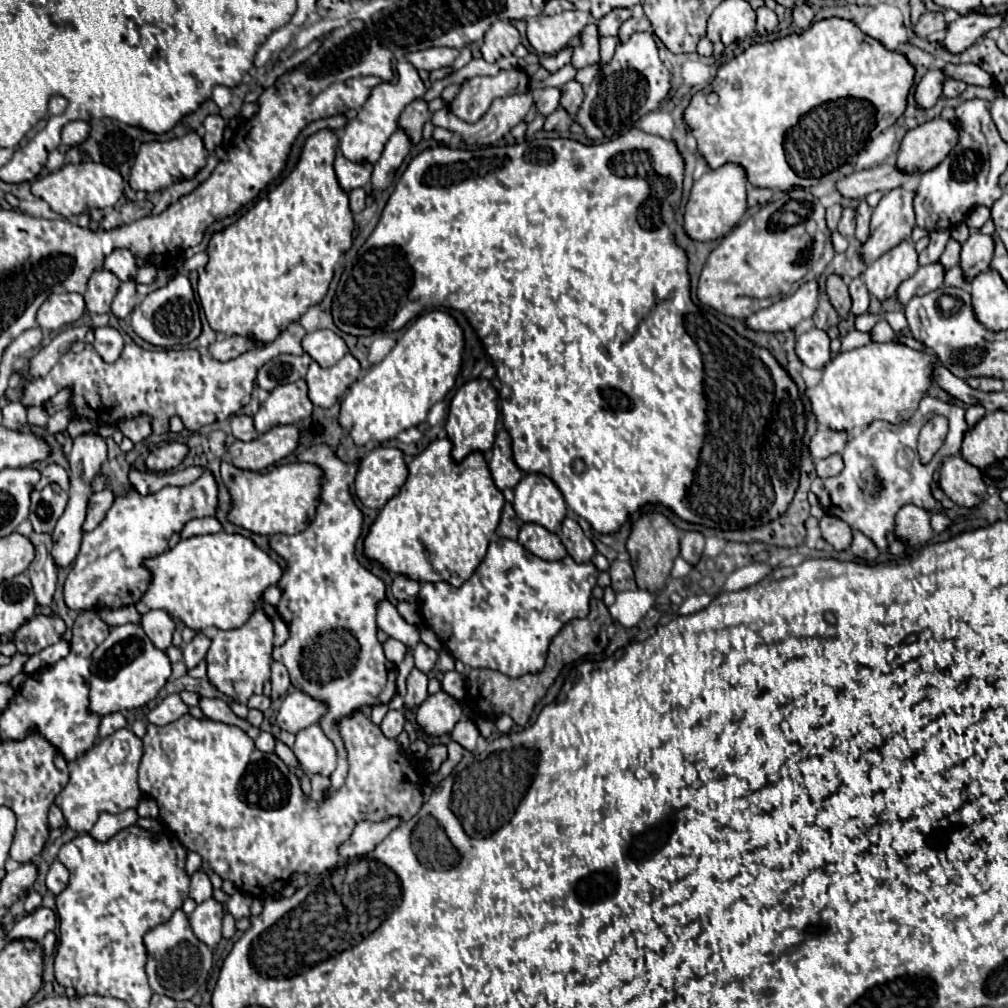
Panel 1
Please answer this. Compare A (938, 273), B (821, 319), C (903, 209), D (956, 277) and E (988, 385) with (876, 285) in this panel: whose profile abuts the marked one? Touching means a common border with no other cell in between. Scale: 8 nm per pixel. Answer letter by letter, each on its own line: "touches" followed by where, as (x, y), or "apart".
A: touches (905, 279)
B: apart
C: touches (889, 250)
D: apart
E: apart

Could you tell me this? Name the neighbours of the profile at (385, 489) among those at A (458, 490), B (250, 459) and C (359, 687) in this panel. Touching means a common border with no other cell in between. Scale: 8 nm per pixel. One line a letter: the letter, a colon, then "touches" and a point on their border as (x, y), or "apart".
A: touches (399, 490)
B: apart
C: touches (354, 479)

